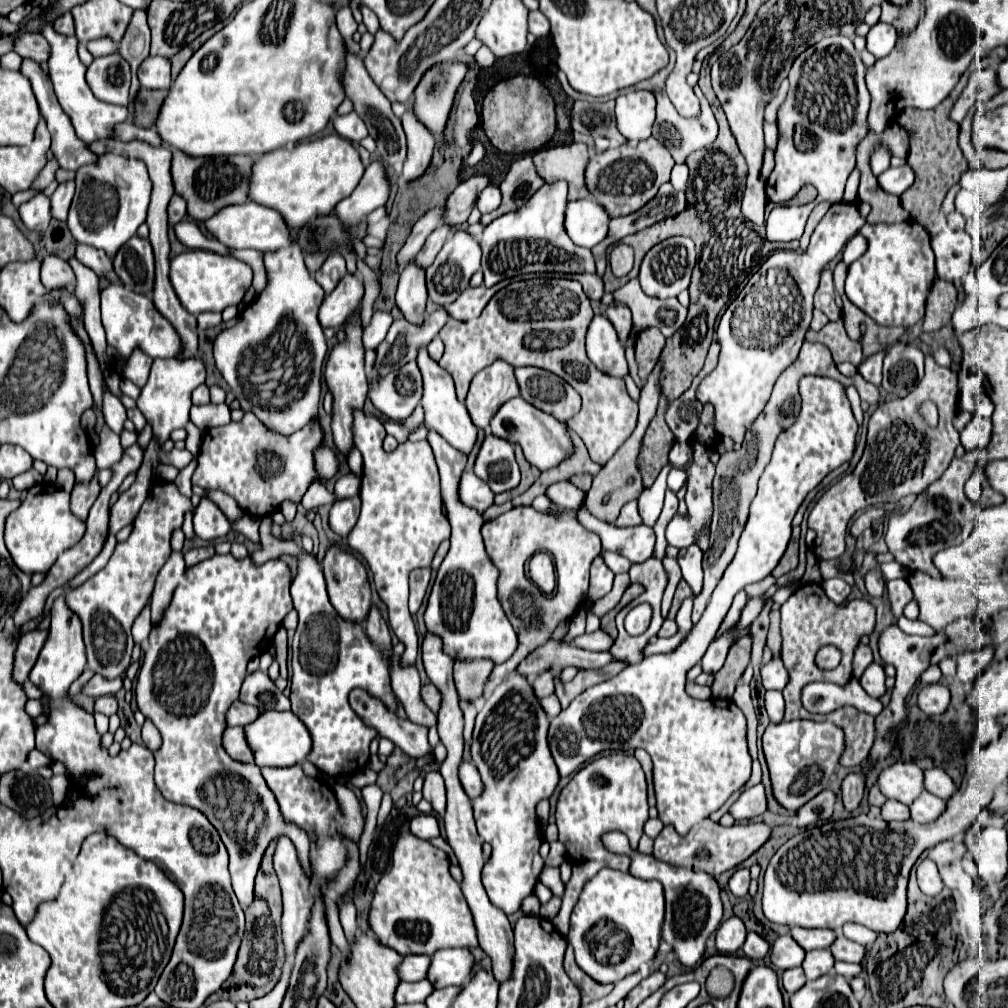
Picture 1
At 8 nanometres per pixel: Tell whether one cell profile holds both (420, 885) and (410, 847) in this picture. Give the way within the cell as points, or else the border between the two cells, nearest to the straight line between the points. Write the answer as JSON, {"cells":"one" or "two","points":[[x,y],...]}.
{"cells":"one","points":[[414,866]]}

